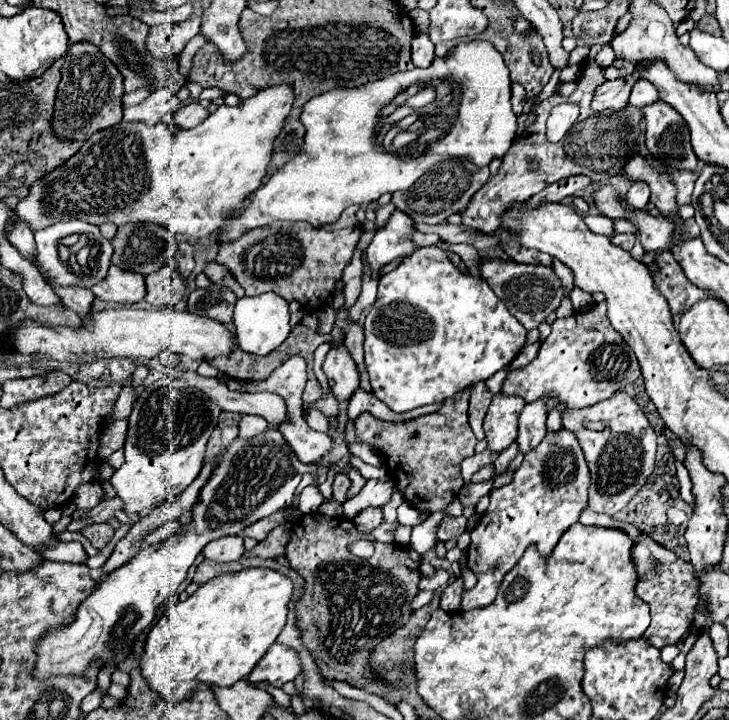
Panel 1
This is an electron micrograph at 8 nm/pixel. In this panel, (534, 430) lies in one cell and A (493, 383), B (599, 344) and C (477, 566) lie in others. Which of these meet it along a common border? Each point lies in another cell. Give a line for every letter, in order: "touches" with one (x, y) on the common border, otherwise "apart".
A: apart
B: touches (538, 401)
C: touches (536, 446)

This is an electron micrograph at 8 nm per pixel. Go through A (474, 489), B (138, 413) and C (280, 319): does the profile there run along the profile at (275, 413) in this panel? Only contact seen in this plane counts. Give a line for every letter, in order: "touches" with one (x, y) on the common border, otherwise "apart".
A: apart
B: touches (207, 396)
C: apart

